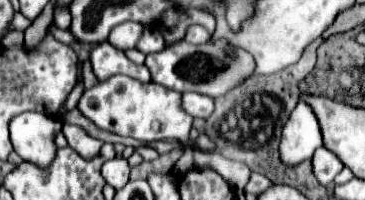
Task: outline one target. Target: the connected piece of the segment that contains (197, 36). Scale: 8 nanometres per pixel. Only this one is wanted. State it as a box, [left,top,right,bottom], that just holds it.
[186,25,208,43]

